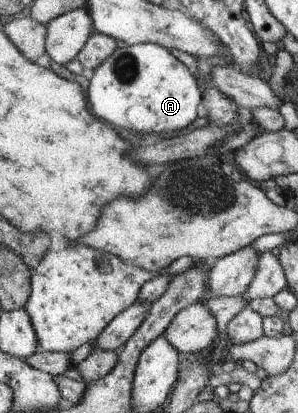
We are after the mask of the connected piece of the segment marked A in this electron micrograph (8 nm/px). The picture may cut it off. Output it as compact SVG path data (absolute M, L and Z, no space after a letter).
M154 43L121 44L95 71L89 88L94 112L114 126L134 132L176 132L198 116L202 94L194 76L170 49Z

